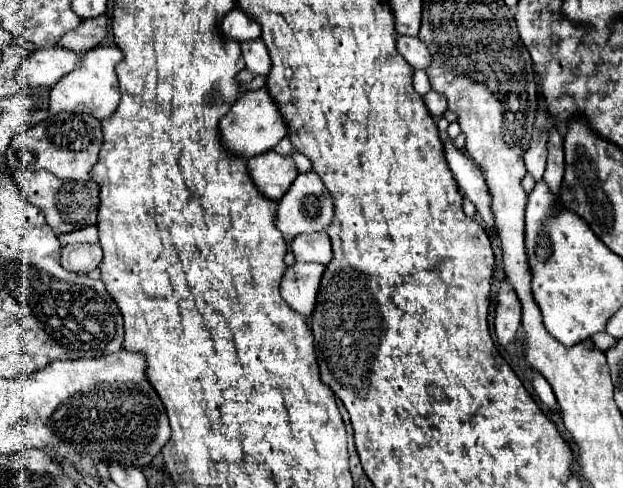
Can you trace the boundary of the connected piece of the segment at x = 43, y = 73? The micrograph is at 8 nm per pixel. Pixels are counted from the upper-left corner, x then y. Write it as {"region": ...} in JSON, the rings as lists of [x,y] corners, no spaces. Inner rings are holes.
{"region":[[[58,46],[54,48],[42,48],[32,52],[22,64],[20,64],[20,80],[26,86],[40,86],[50,88],[56,84],[62,76],[72,72],[78,64],[80,54],[62,50]]]}

